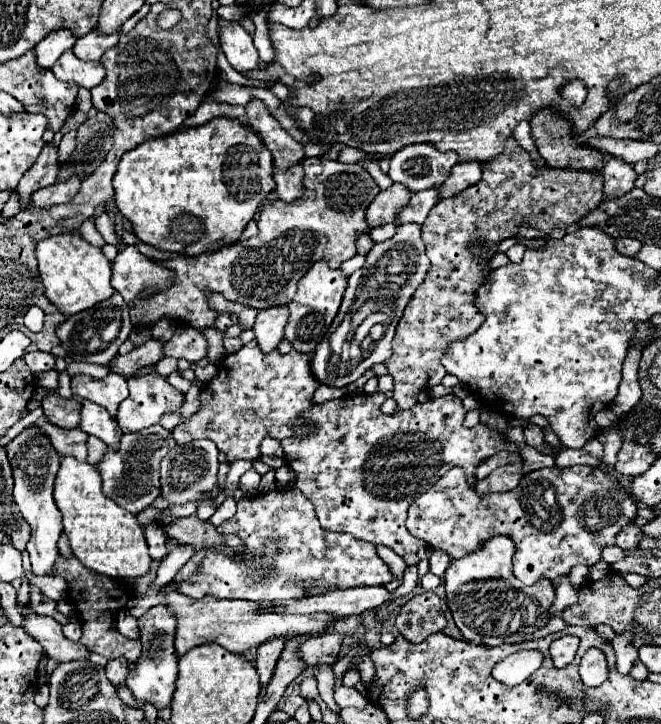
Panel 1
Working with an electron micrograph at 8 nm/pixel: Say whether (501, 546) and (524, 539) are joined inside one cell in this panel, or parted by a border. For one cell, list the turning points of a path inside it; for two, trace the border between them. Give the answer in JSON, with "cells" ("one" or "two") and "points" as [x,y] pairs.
{"cells":"two","points":[[463,557],[481,550],[483,545],[493,537],[510,537],[513,543],[515,543],[514,574],[521,582]]}

